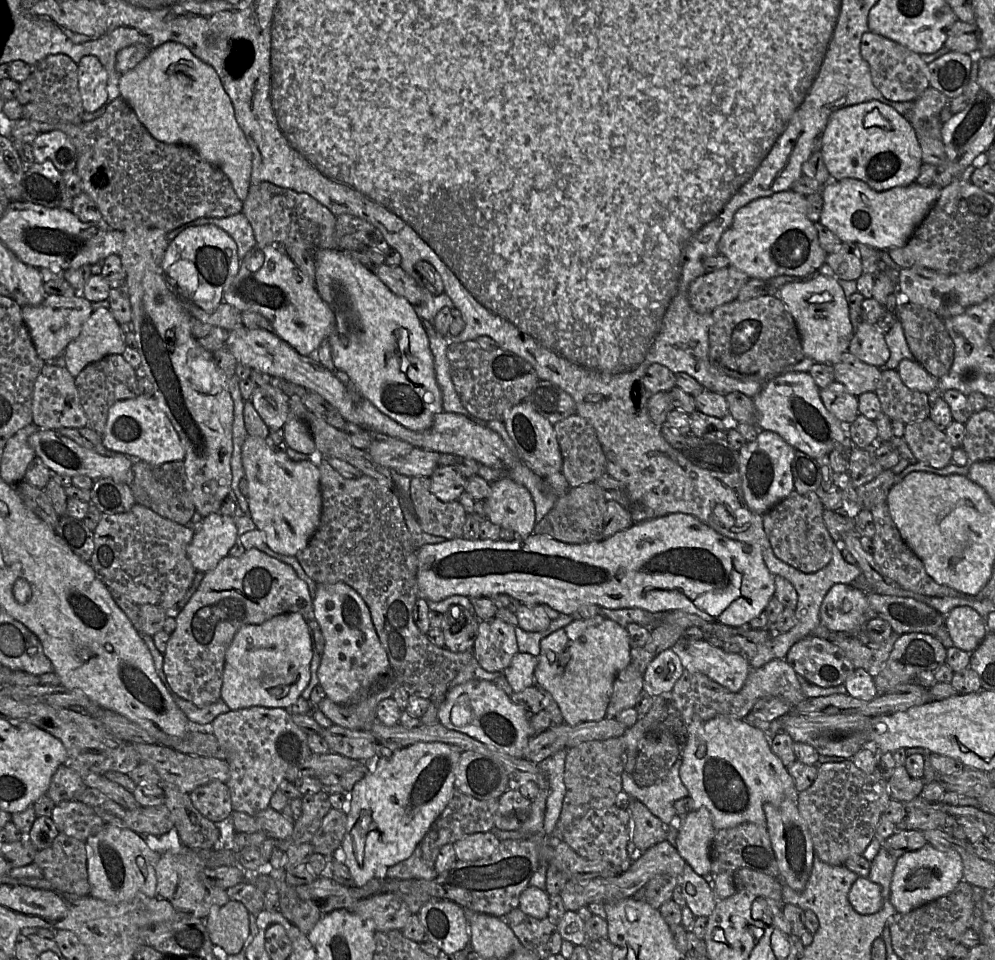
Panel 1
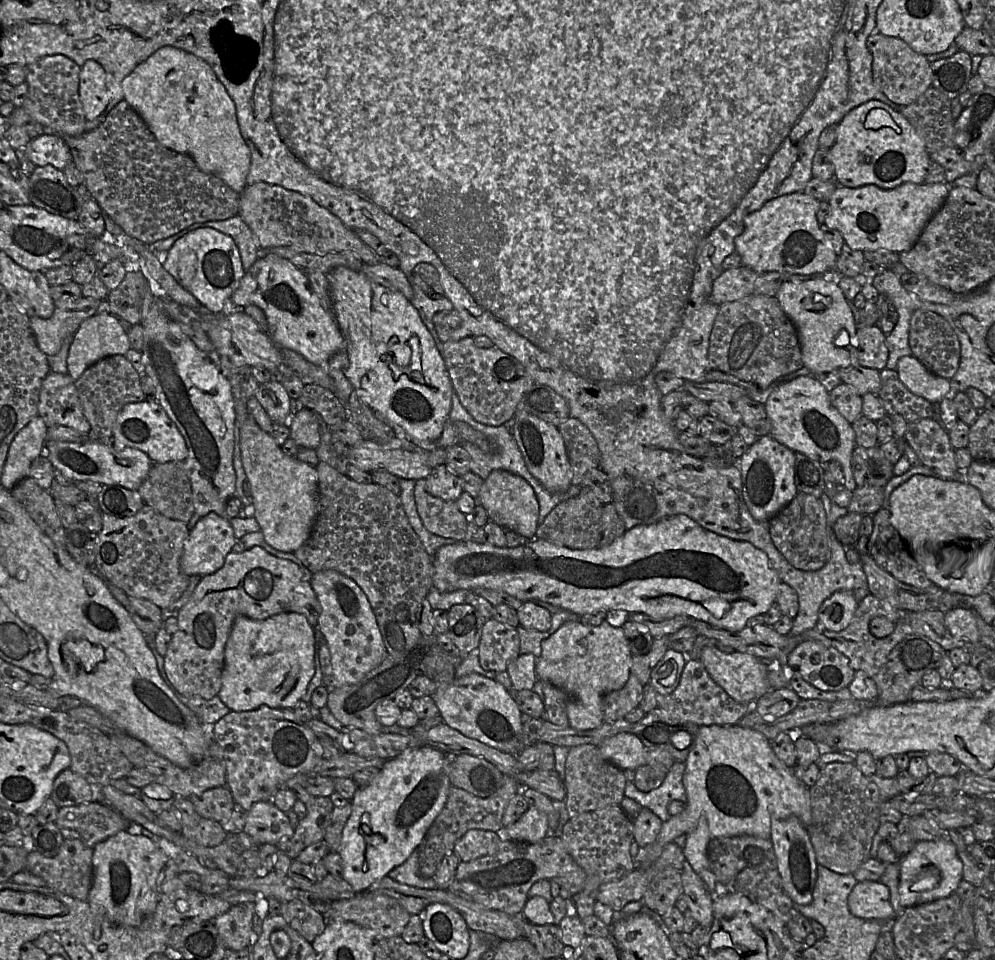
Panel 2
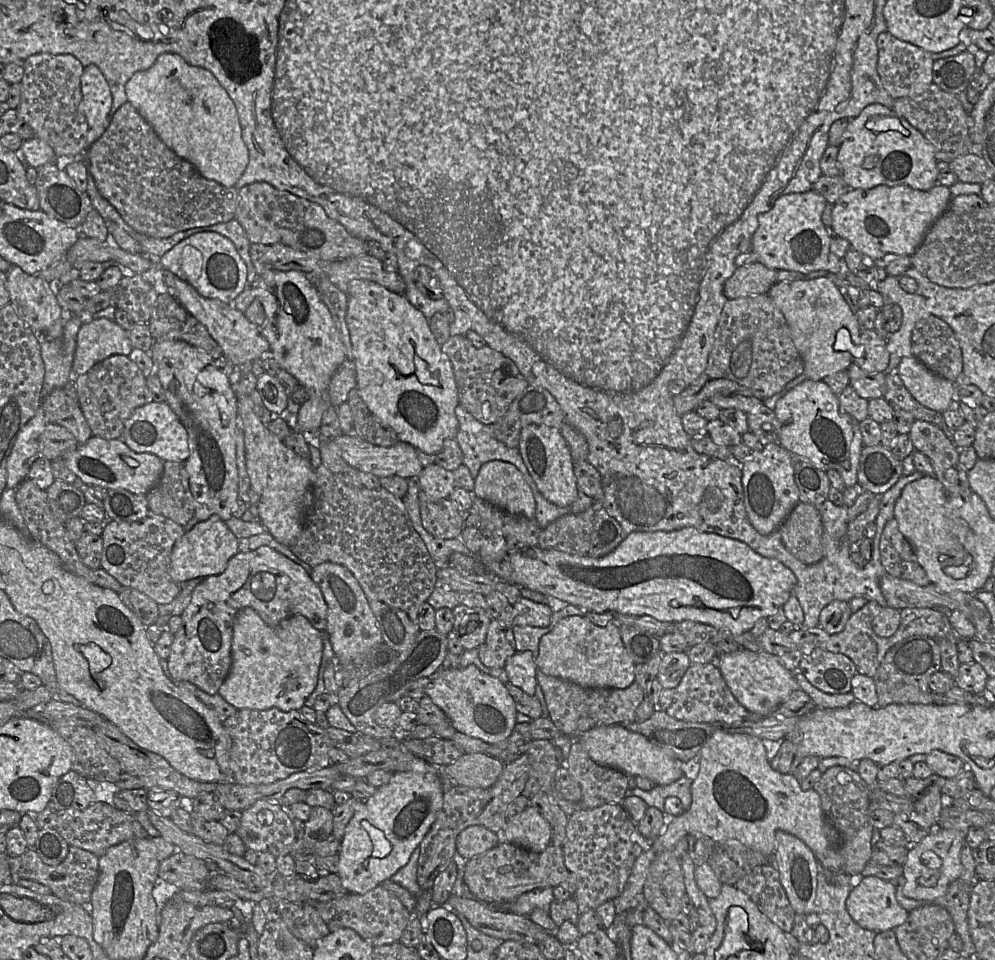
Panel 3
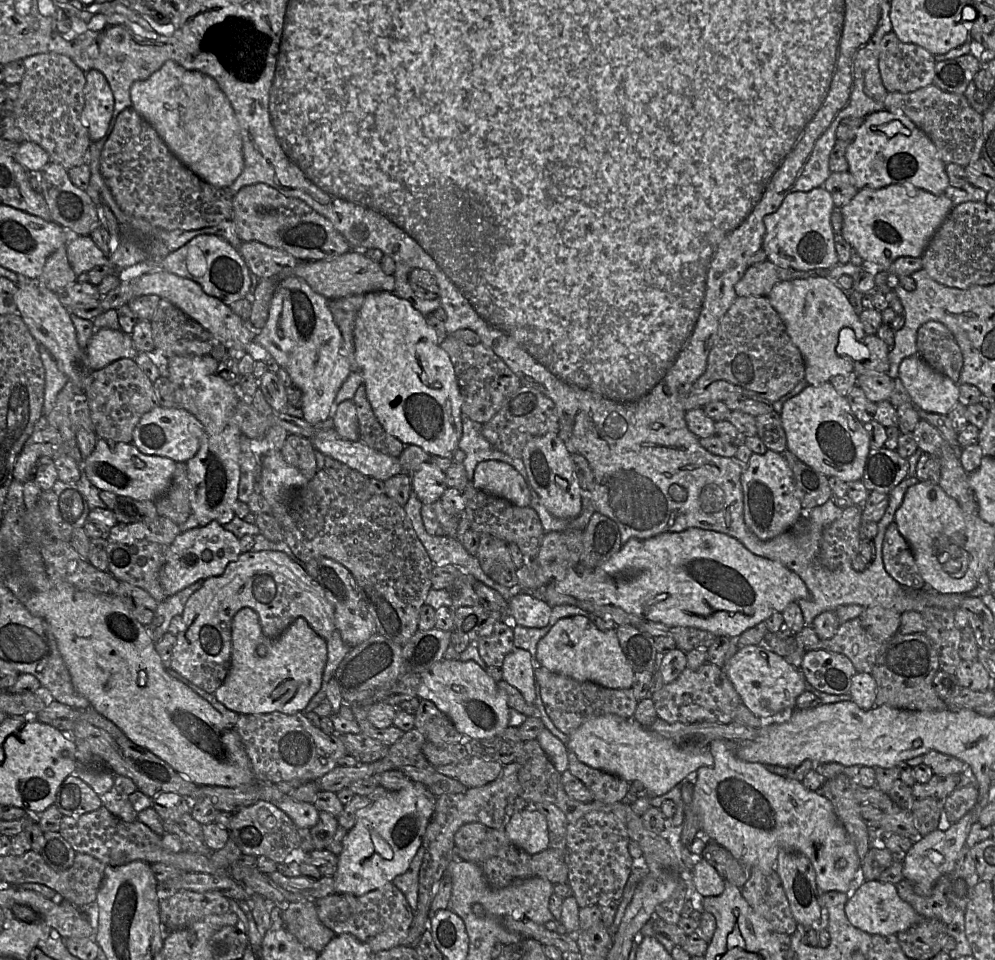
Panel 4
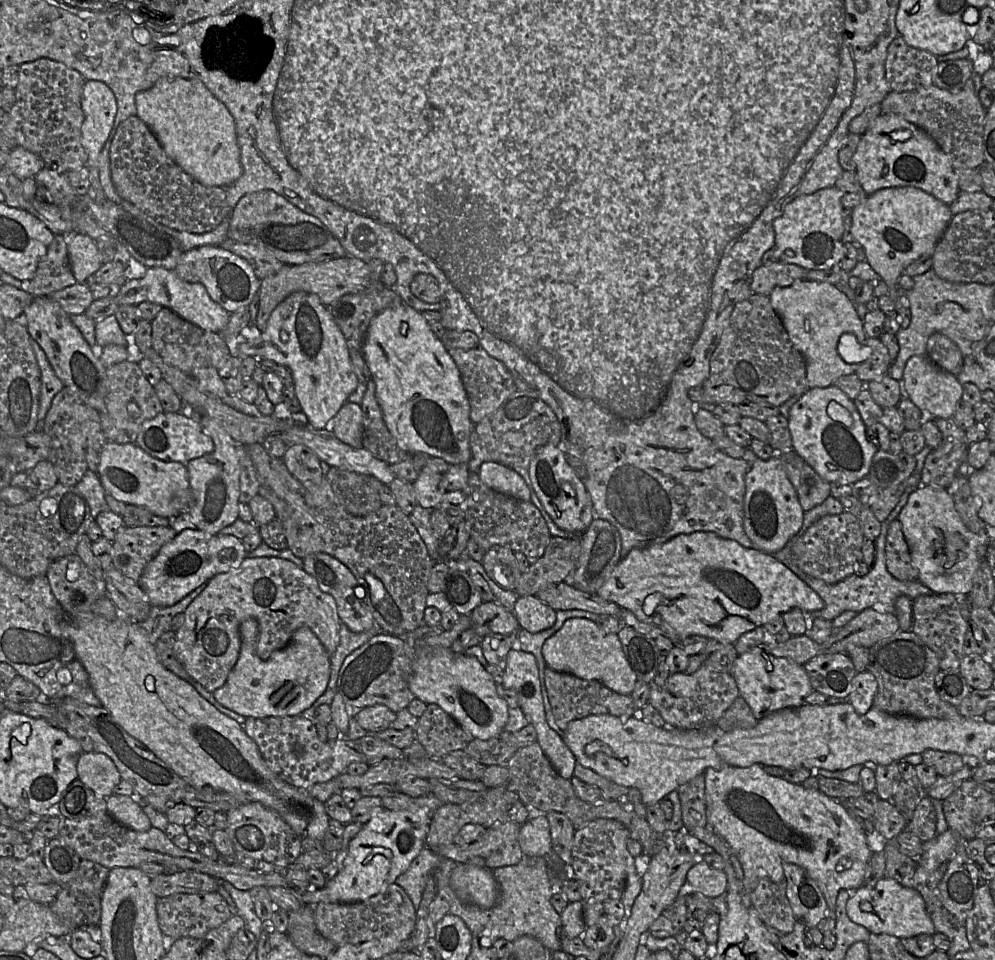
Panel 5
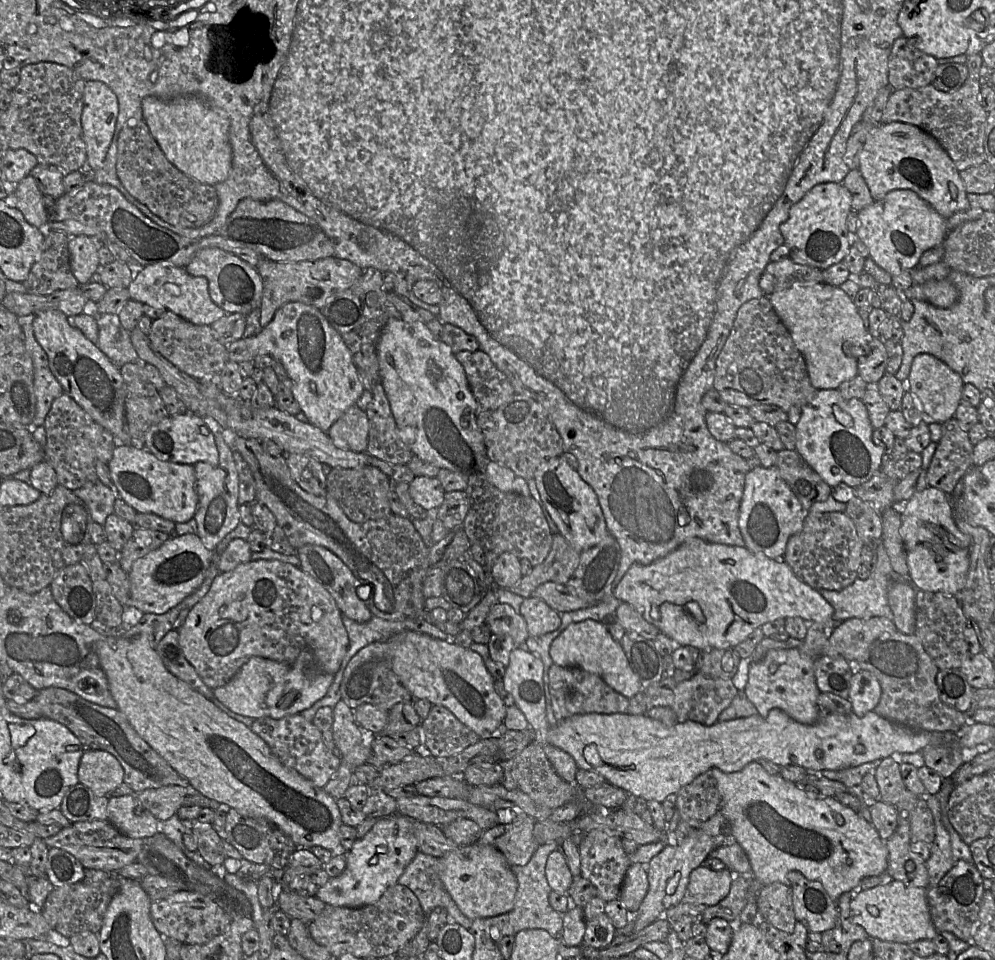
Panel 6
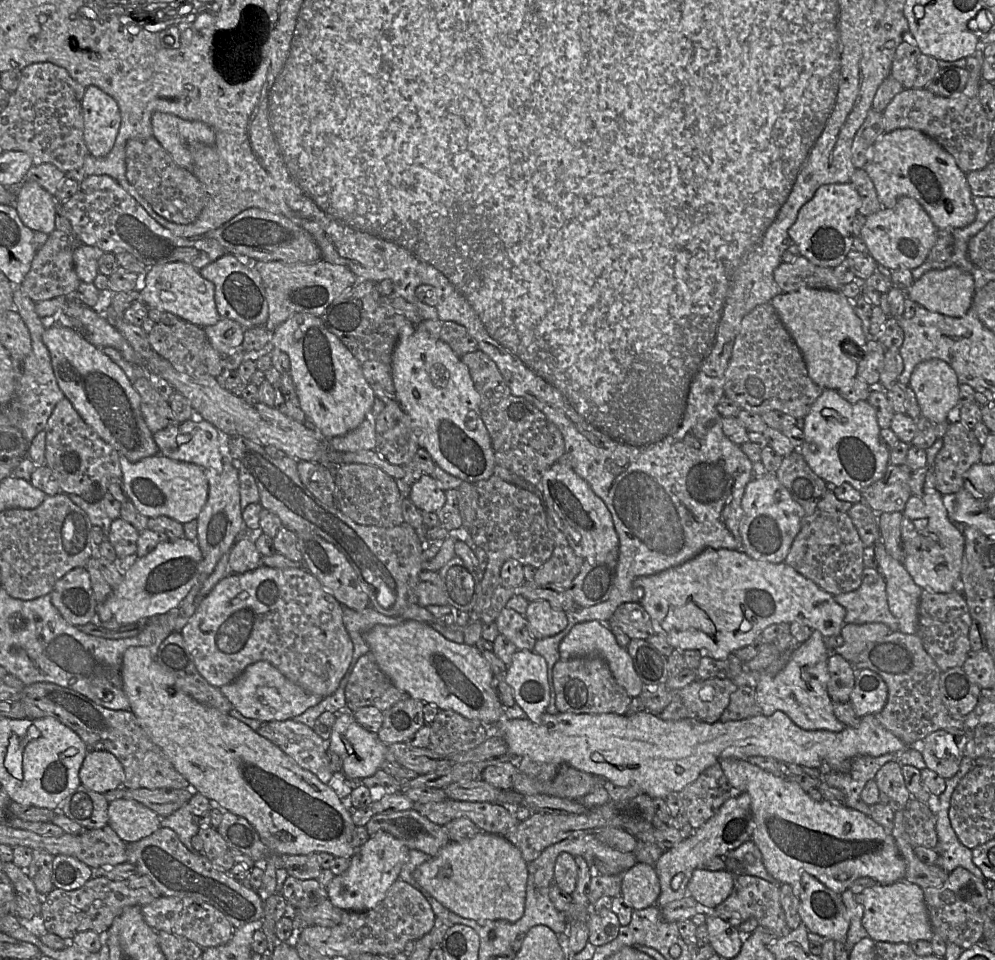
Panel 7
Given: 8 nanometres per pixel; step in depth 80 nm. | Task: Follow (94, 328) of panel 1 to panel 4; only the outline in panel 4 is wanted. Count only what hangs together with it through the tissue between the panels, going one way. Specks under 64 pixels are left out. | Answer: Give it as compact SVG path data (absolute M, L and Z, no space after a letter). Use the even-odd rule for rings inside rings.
M109 328L96 331L85 351L89 365L94 371L121 358L134 359L138 353L129 334Z

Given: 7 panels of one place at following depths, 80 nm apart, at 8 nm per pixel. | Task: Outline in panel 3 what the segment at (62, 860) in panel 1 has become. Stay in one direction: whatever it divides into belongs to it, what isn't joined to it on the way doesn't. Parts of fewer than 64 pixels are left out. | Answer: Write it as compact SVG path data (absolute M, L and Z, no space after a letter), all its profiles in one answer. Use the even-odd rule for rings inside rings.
M70 846L66 858L55 866L45 864L34 849L28 849L19 856L11 856L9 864L12 882L20 878L34 880L47 886L62 900L80 905L91 901L99 875L99 856L75 846Z

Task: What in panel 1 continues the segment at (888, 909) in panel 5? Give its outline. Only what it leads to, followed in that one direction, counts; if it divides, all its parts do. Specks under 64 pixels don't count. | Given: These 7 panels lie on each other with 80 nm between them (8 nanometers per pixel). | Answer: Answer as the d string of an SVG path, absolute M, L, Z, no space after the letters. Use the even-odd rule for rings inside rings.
M858 877L849 890L848 900L857 913L875 914L883 905L881 887L868 878Z

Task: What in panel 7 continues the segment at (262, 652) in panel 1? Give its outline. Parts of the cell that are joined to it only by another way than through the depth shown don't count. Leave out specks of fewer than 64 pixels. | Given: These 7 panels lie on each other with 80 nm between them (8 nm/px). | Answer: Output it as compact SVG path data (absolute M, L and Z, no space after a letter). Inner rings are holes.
M264 660L248 665L234 681L221 686L220 690L234 709L261 722L293 719L325 698L305 691Z

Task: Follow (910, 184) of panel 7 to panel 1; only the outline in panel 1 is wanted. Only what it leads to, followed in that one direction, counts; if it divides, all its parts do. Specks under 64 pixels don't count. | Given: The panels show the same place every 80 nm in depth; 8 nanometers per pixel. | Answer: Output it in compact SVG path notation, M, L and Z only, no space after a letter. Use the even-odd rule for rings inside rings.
M877 100L840 108L833 112L821 133L821 155L831 181L853 178L865 182L875 191L915 183L922 165L922 151L911 123L894 108Z

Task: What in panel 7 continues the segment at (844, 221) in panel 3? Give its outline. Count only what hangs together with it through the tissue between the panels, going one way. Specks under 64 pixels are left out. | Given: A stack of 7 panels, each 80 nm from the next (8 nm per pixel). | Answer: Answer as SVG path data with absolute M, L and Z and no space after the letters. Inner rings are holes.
M901 197L892 208L882 208L866 217L859 237L878 264L889 270L913 270L922 265L935 245L937 228L924 208L911 197Z

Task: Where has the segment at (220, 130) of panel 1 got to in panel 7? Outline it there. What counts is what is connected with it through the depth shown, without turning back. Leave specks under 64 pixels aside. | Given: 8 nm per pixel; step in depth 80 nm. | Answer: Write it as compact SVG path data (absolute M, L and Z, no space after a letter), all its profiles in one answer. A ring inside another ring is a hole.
M155 112L152 115L153 137L180 167L192 171L192 146L212 145L215 132L200 121L189 121L173 114Z

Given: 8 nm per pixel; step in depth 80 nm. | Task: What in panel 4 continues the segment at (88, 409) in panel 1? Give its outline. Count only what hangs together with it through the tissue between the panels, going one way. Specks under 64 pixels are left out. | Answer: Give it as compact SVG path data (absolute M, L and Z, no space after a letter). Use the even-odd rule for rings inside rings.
M121 358L92 373L92 382L85 389L91 420L96 435L113 442L132 443L133 431L141 417L158 405L153 382L141 370L134 359Z

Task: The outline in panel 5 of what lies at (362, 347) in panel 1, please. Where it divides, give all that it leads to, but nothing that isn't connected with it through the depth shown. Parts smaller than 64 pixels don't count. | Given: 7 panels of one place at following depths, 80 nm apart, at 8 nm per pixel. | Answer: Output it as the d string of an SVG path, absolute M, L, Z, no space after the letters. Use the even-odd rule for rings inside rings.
M401 303L396 307L387 308L377 314L372 319L367 330L365 342L363 345L363 356L370 370L372 380L375 382L375 394L382 410L384 422L390 433L396 439L398 445L409 454L423 454L427 457L439 457L444 459L450 465L467 465L471 457L470 435L474 430L474 424L470 419L470 402L468 399L468 395L464 388L460 372L454 360L449 355L442 341L435 336L430 326L428 325L428 322L423 317L422 313L415 310L406 303Z

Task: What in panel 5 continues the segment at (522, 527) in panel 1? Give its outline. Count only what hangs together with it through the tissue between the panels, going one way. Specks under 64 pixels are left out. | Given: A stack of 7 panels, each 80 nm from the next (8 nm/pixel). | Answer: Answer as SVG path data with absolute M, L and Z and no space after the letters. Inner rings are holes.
M483 462L479 468L481 481L491 489L521 501L530 501L524 479L512 468L497 462Z

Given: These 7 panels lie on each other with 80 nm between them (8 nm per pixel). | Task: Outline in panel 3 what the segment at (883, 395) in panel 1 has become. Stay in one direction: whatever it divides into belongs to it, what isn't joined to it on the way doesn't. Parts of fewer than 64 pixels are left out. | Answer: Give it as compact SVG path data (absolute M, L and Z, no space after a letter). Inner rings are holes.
M897 372L886 373L886 392L883 398L894 410L910 412L916 420L924 420L937 425L944 431L949 439L952 439L954 431L948 429L943 414L929 409L919 403L907 390Z

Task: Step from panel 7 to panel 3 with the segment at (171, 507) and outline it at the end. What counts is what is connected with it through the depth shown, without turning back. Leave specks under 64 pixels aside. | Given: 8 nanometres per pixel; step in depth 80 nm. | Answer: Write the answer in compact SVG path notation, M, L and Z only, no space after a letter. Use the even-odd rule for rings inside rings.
M92 436L86 443L65 455L64 462L82 482L107 489L125 489L133 494L147 494L159 481L164 461L151 453L137 453L121 439L106 440Z

